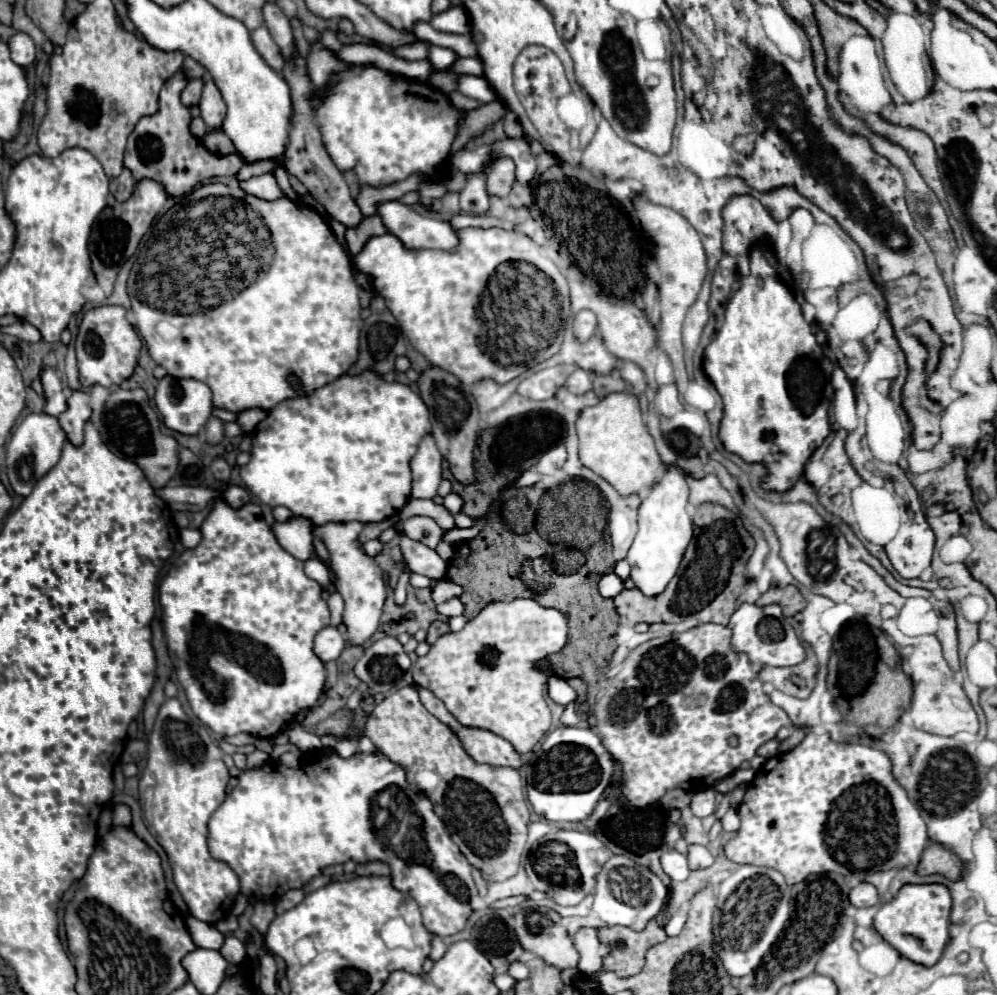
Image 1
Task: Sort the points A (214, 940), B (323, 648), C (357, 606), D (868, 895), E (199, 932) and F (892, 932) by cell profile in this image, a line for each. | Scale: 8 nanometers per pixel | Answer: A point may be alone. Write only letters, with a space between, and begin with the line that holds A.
A E
B
C
D
F

